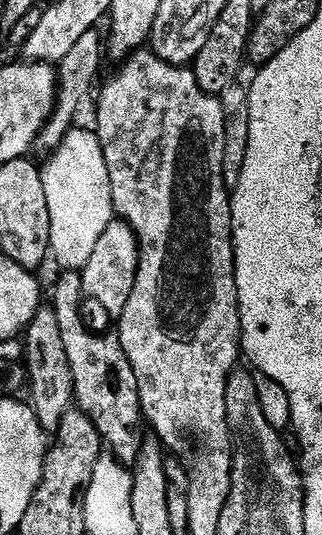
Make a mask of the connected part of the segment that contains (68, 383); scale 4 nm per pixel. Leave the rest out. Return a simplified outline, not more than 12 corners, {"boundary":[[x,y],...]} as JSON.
{"boundary":[[52,304],[23,334],[28,404],[56,435],[74,408],[71,363]]}

